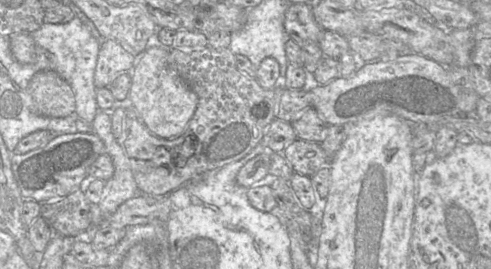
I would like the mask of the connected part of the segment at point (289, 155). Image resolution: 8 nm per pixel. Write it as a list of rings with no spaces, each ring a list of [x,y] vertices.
[[[297,139],[282,154],[296,173],[312,177],[320,169],[329,167],[332,156],[319,143]]]

